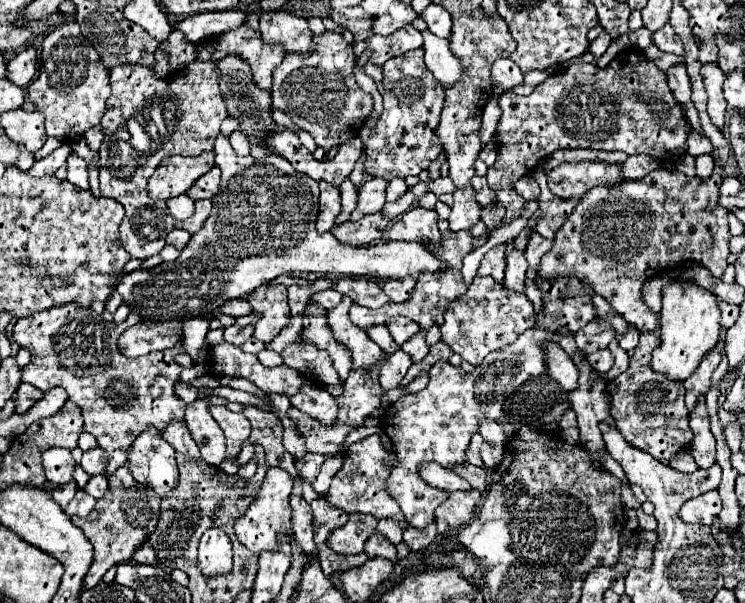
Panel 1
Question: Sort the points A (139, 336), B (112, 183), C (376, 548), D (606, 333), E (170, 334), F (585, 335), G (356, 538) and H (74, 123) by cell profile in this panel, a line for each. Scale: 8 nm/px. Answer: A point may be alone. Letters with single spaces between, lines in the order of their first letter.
A E
B
C
D F
G
H

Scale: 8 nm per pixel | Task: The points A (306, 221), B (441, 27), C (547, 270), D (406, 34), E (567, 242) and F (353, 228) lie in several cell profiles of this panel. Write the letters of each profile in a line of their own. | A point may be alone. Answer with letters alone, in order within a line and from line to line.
A
B
C E
D
F

